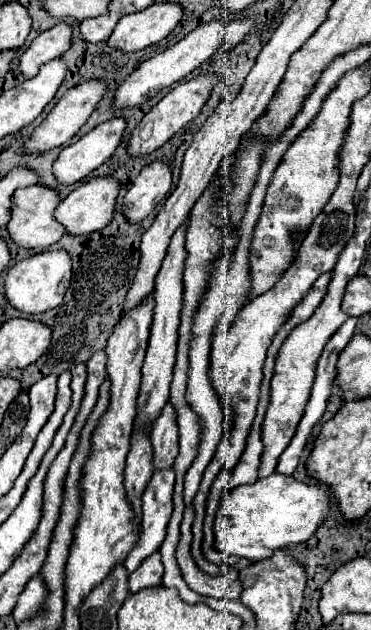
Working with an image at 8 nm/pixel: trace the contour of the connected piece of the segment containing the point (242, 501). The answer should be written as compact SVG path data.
M272 474L250 486L224 492L214 524L214 546L226 556L240 556L252 562L272 556L274 550L306 542L328 514L330 500L322 486L310 486L292 476Z

